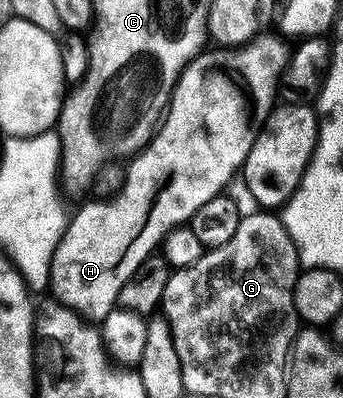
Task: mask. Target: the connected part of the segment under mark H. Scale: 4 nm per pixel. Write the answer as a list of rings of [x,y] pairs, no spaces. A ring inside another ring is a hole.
[[[256,35],[251,38],[245,45],[238,47],[215,47],[215,50],[204,51],[195,57],[183,69],[183,74],[179,77],[179,82],[175,85],[175,90],[171,92],[171,104],[167,106],[165,116],[162,118],[161,124],[156,128],[154,137],[151,138],[146,149],[142,150],[130,162],[131,165],[127,169],[127,182],[123,185],[123,190],[116,195],[112,201],[91,201],[88,205],[80,207],[76,213],[67,222],[67,230],[63,233],[63,238],[59,241],[57,251],[51,260],[51,284],[49,286],[54,300],[66,305],[72,312],[79,314],[80,317],[91,323],[102,323],[105,318],[111,314],[111,310],[116,308],[121,291],[125,287],[125,283],[139,273],[141,263],[145,258],[152,256],[162,246],[163,238],[167,236],[169,230],[182,226],[184,223],[190,222],[191,216],[197,211],[197,207],[201,207],[201,203],[209,203],[209,199],[220,196],[224,192],[223,189],[231,181],[231,176],[238,174],[242,170],[245,159],[249,155],[249,151],[255,142],[257,132],[256,123],[261,123],[271,114],[273,106],[277,101],[277,94],[281,89],[281,78],[287,69],[287,59],[289,56],[289,45],[287,45],[282,36],[279,37],[263,37],[264,35]],[[239,85],[251,85],[251,113],[247,110],[247,97],[243,94],[243,89]]]

